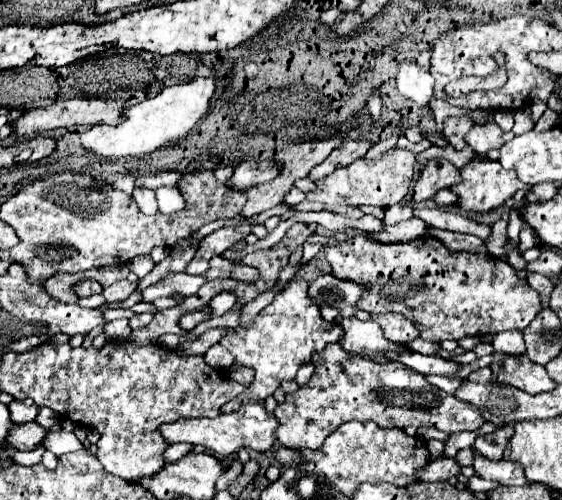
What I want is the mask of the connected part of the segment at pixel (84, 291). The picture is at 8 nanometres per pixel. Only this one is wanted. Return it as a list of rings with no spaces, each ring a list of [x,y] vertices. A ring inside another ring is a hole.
[[[81,281],[75,285],[75,291],[79,297],[91,297],[91,295],[103,293],[103,287],[97,281]]]

